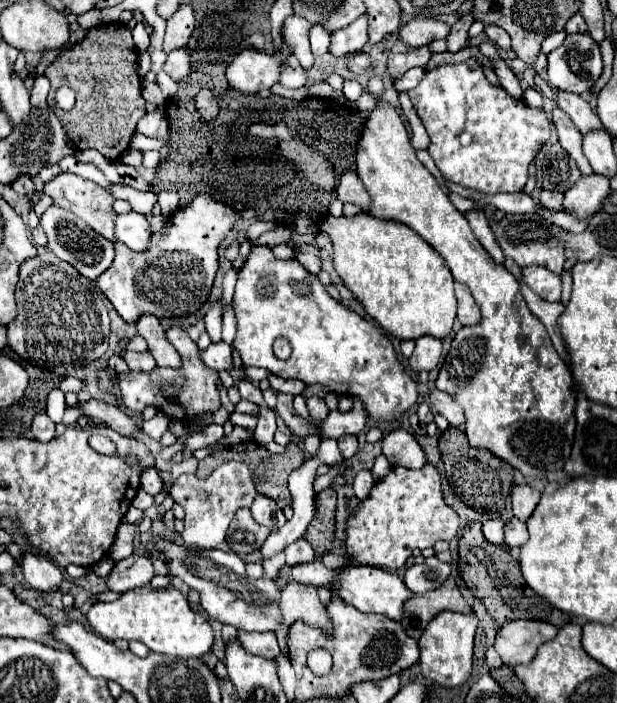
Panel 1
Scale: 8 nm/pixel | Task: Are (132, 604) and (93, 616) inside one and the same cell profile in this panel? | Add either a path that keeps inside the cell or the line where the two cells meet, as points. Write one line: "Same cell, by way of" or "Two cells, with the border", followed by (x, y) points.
Same cell, by way of (114, 618)

